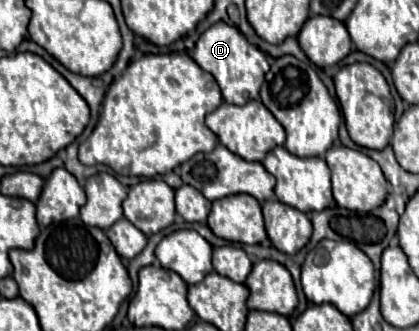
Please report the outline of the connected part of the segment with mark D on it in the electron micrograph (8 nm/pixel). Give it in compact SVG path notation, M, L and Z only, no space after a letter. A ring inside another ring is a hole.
M224 21L214 23L212 27L208 27L200 39L194 45L194 53L192 59L208 73L214 75L216 83L222 89L222 97L226 103L234 103L234 105L244 105L252 99L258 99L258 91L260 85L264 81L264 76L270 70L267 55L260 51L258 47L250 45L248 39L244 37L244 33L234 27L228 25Z

